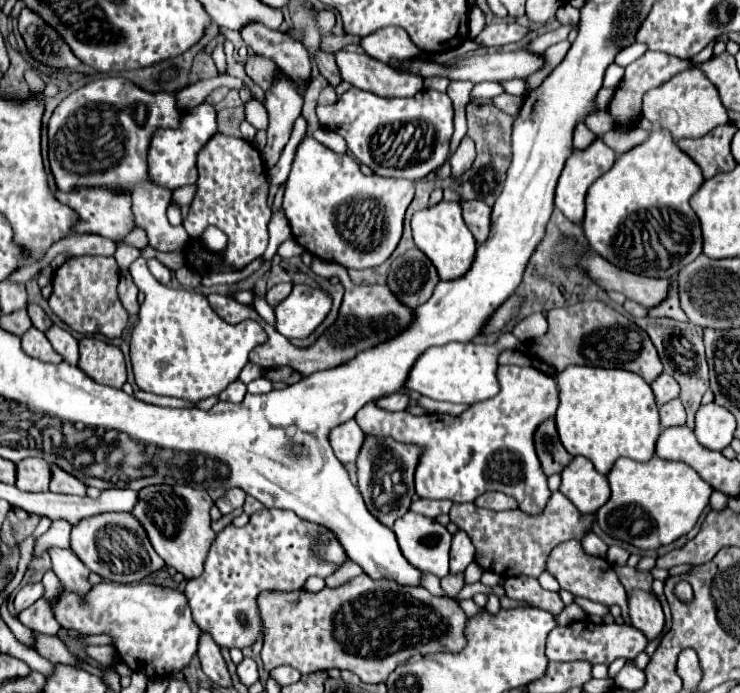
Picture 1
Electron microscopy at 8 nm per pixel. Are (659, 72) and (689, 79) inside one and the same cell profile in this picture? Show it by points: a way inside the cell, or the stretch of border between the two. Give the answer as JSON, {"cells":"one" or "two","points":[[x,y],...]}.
{"cells":"two","points":[[641,117],[642,98],[648,90],[664,84],[674,74],[679,74],[694,66]]}

